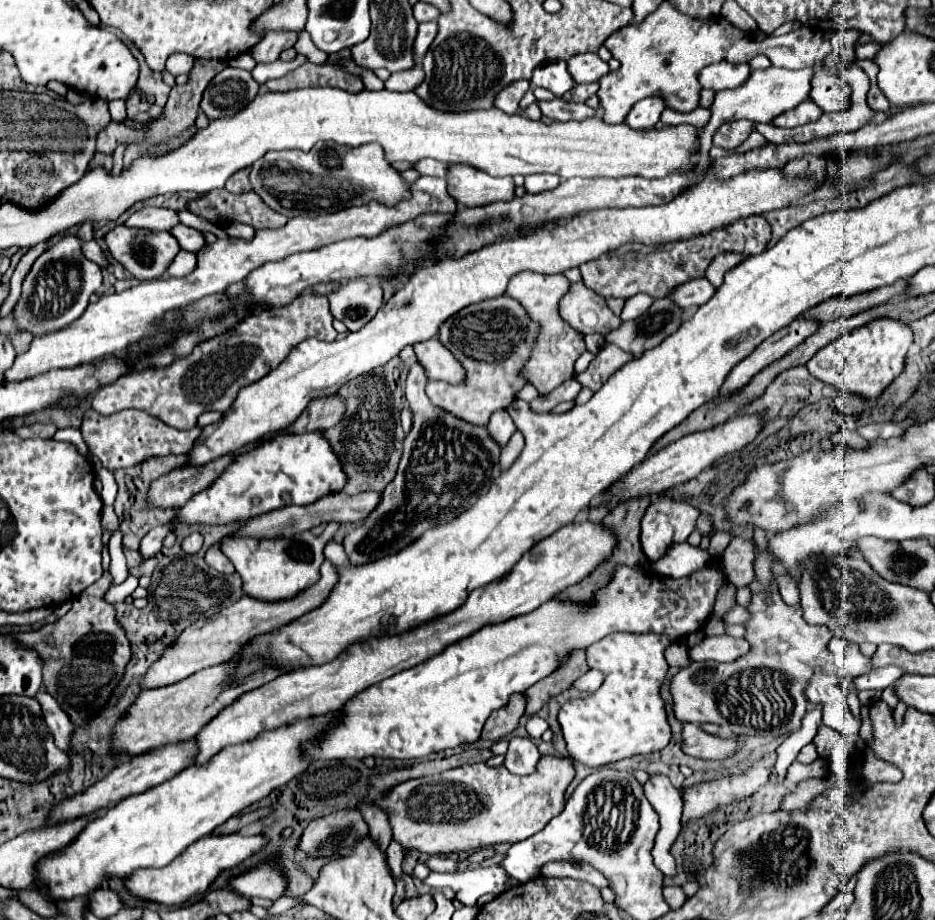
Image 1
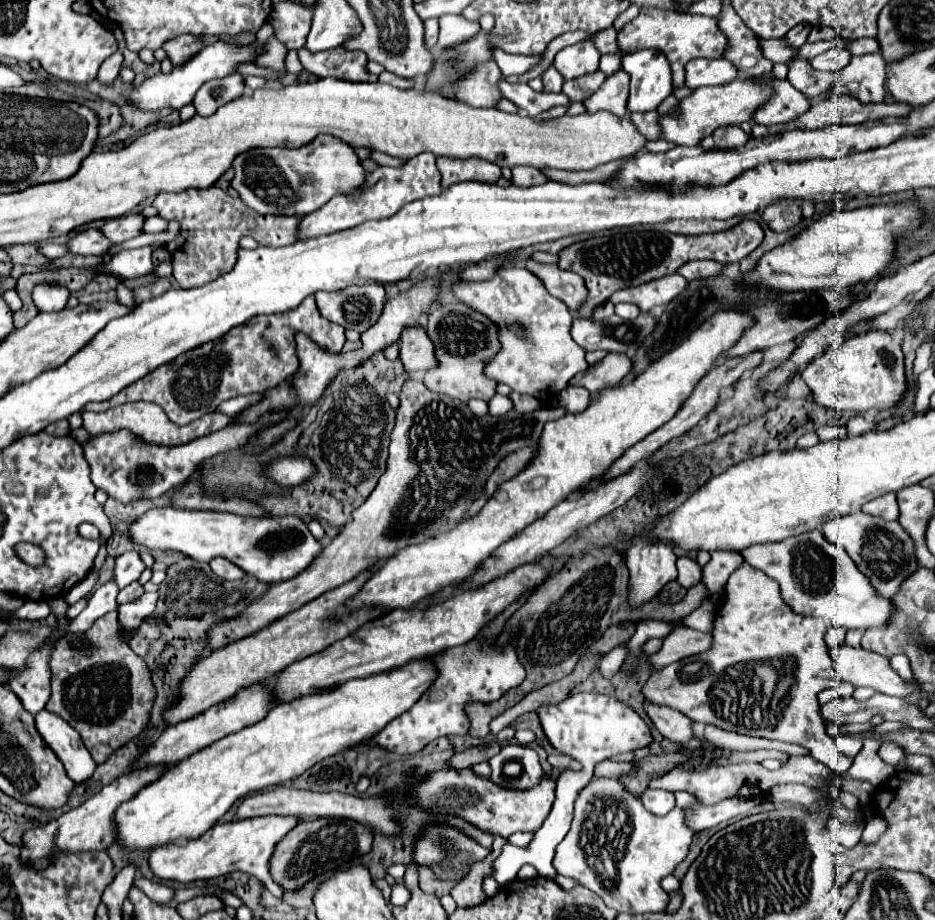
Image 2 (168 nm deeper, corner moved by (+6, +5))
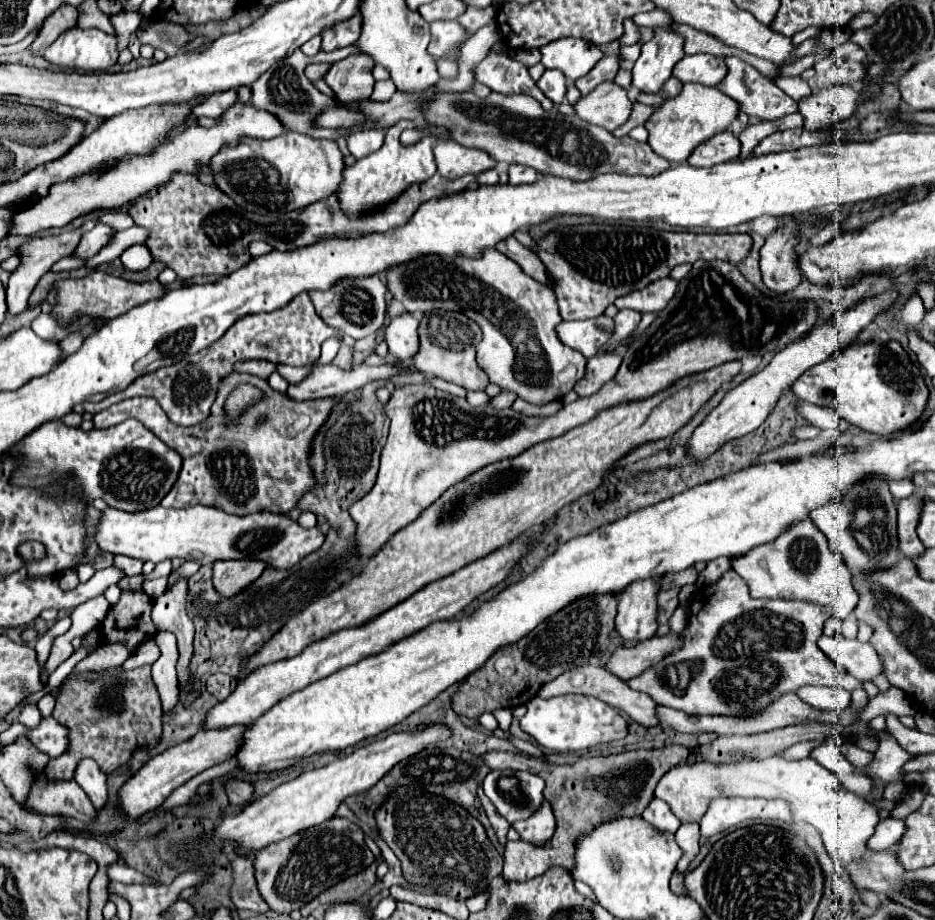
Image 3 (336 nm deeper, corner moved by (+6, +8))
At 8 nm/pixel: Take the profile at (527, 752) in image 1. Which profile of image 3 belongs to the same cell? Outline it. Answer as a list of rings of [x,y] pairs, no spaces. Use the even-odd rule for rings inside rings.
[[[494,770],[484,778],[482,788],[484,788],[484,794],[490,798],[490,802],[494,804],[496,812],[502,818],[506,818],[508,824],[514,824],[516,820],[526,820],[544,802],[544,794],[542,794],[544,780],[540,776],[530,774],[530,772],[500,772],[500,770]]]

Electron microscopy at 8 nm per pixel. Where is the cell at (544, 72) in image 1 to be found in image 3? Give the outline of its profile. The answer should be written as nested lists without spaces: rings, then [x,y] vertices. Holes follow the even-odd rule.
[[[546,70],[542,78],[536,82],[536,86],[554,102],[560,104],[566,96],[566,78],[560,70]]]

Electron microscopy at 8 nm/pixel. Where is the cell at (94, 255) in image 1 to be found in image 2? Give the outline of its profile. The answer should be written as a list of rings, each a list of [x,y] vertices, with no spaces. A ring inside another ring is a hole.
[[[60,241],[46,243],[46,245],[42,247],[42,253],[44,253],[46,257],[56,259],[56,257],[62,257],[62,255],[66,255],[66,253],[68,253],[68,245],[66,245],[66,243],[60,243]]]

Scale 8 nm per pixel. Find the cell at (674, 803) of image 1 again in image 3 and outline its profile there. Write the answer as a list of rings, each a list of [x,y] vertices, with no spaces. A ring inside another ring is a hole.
[[[654,798],[650,802],[650,806],[644,810],[642,818],[660,832],[672,832],[674,834],[680,826],[676,816],[672,816],[672,810],[668,808],[668,804],[664,804],[664,800],[658,800],[658,798]]]

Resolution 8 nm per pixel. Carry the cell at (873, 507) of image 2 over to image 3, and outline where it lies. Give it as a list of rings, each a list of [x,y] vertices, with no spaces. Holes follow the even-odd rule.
[[[896,480],[896,482],[890,484],[890,490],[892,490],[892,494],[894,494],[896,500],[902,500],[902,498],[912,496],[914,490],[916,490],[916,486],[912,484],[912,480]]]

